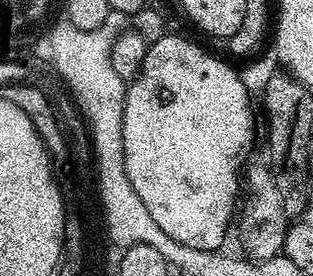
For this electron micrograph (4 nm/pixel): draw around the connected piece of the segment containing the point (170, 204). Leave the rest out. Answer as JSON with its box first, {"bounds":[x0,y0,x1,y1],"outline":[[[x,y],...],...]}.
{"bounds":[124,35,254,251],"outline":[[[163,35],[158,41],[149,42],[144,63],[138,74],[134,76],[134,80],[129,82],[124,103],[124,163],[128,171],[128,179],[132,187],[136,187],[136,195],[140,195],[140,203],[148,207],[148,215],[156,219],[164,235],[172,235],[176,243],[184,243],[184,247],[196,247],[200,251],[223,248],[222,240],[226,237],[226,228],[229,225],[231,228],[232,218],[236,213],[236,202],[240,197],[240,170],[247,164],[246,156],[254,145],[254,113],[250,110],[250,93],[246,90],[245,83],[238,78],[237,71],[229,65],[231,62],[226,61],[213,57],[208,50],[201,49],[196,42],[189,41],[186,37]]]}

